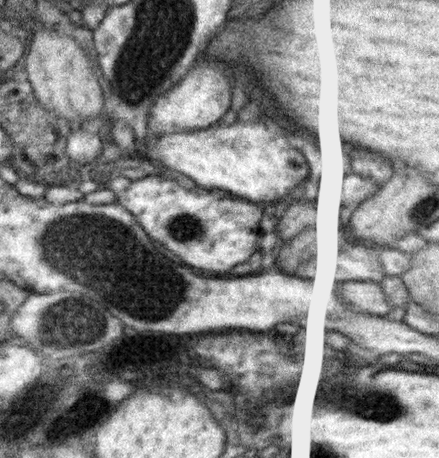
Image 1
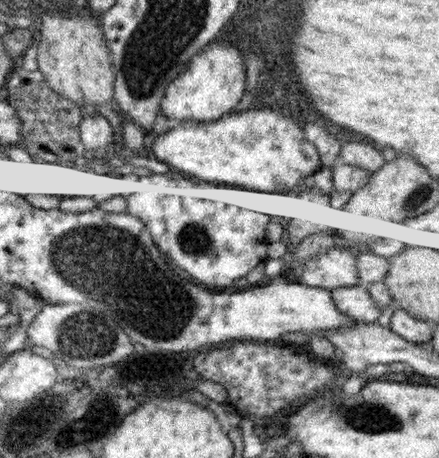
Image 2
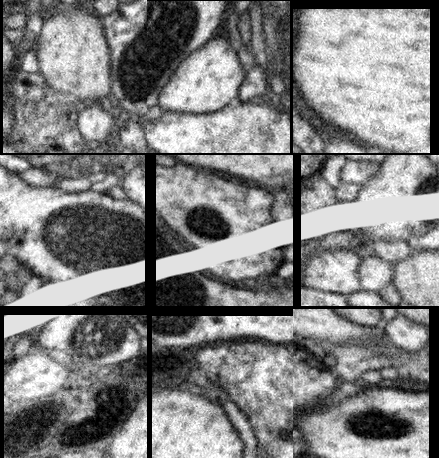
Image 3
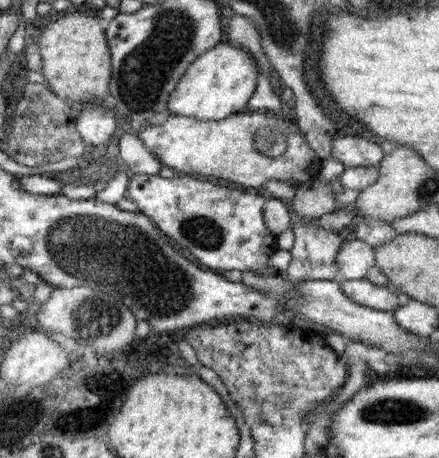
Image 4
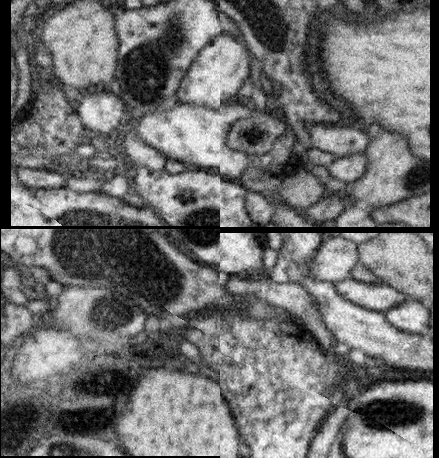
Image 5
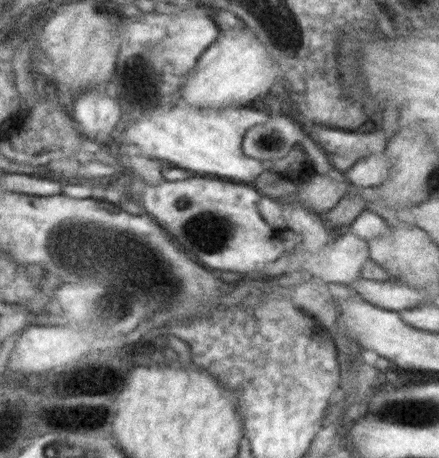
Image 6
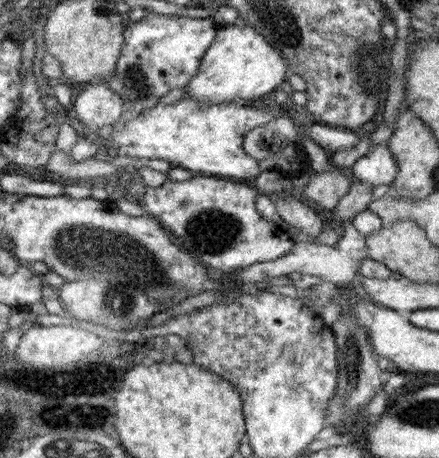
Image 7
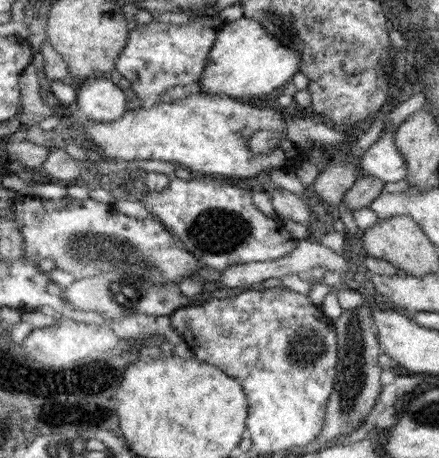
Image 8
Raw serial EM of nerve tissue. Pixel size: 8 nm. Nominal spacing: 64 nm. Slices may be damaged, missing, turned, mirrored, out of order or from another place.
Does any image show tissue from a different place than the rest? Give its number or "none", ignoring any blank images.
none

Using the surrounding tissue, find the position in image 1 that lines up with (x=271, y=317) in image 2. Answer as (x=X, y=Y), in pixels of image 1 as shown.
(x=267, y=307)

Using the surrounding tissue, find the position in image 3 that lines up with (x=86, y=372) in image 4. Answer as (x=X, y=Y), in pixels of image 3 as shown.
(x=90, y=384)

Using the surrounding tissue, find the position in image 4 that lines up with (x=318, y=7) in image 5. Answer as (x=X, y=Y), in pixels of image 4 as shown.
(x=334, y=13)

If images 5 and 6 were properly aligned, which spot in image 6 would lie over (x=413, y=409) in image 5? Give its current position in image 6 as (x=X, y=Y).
(x=426, y=409)

